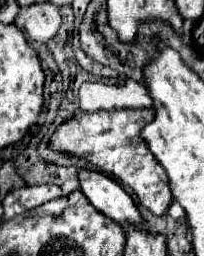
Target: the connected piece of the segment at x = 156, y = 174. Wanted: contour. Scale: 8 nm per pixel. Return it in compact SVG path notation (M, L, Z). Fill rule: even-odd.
M101 110L101 112L77 112L73 118L65 120L57 130L53 132L49 140L49 150L65 152L73 158L81 158L95 168L99 168L103 174L113 176L125 186L131 186L131 190L137 194L141 204L149 208L153 214L161 216L167 212L167 206L171 204L171 190L167 188L167 174L161 168L161 164L155 160L147 144L143 142L141 126L145 126L149 120L153 120L153 110Z

